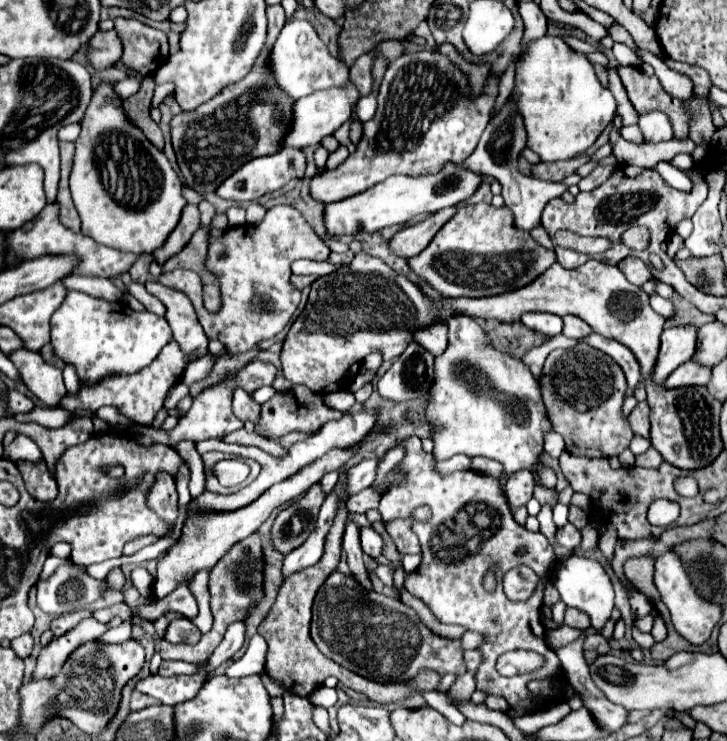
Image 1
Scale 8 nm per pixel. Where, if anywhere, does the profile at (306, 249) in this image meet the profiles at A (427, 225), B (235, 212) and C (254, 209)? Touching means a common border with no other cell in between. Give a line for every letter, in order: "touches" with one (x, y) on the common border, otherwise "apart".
A: apart
B: touches (237, 226)
C: touches (261, 220)

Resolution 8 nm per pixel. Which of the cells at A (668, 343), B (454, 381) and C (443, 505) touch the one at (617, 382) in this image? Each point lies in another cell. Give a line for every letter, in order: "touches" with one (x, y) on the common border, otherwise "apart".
A: apart
B: touches (544, 405)
C: apart

